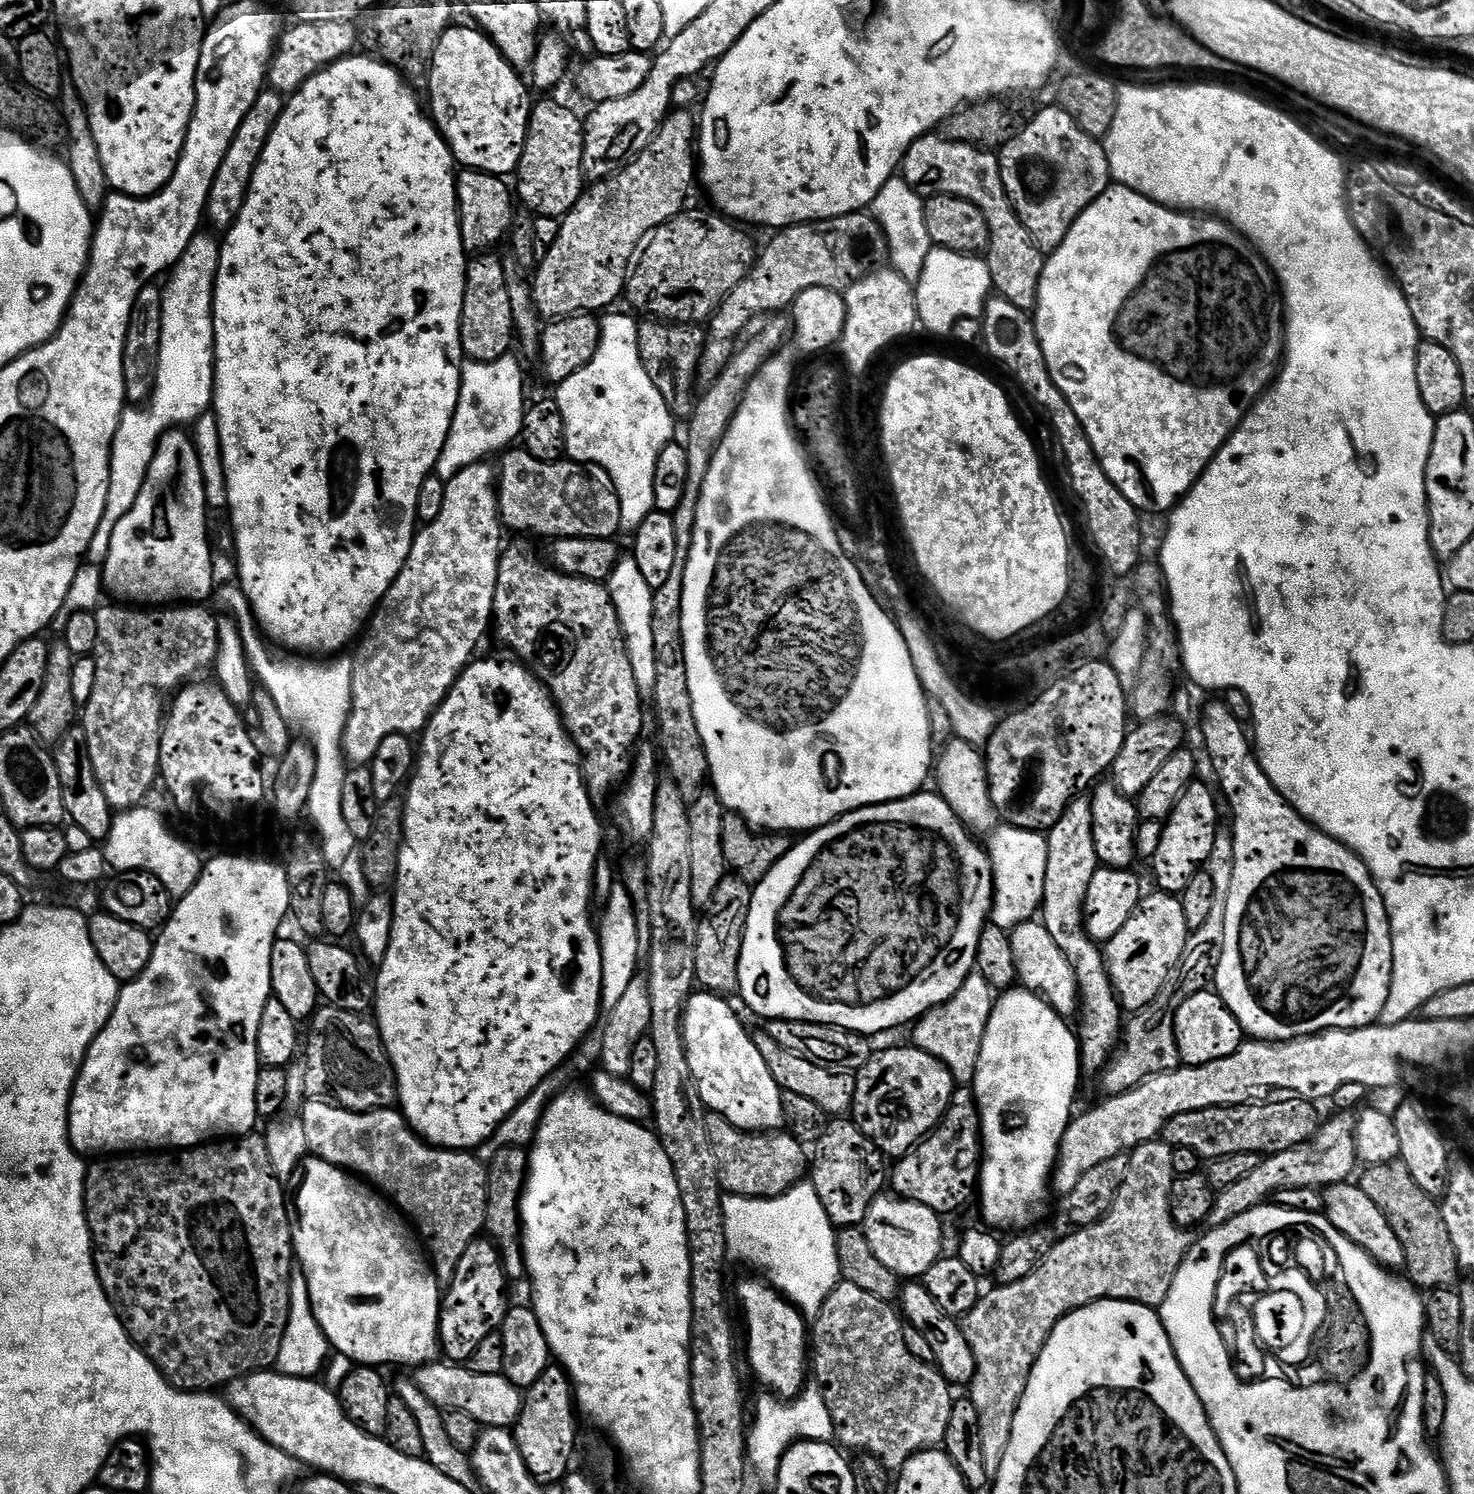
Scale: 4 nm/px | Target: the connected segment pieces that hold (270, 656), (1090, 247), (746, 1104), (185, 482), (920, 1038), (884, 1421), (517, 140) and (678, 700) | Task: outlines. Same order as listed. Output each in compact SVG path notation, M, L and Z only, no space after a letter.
M238 586L224 588L220 592L220 600L228 604L231 615L240 626L245 654L255 679L267 690L270 698L274 698L288 725L296 730L301 728L309 736L305 737L316 752L314 786L310 786L306 816L312 819L316 827L315 835L329 869L338 870L345 865L350 852L358 848L358 841L354 834L350 834L350 826L346 826L346 818L342 814L342 786L346 775L344 731L352 714L352 661L348 658L332 658L327 662L317 662L312 658L275 656L252 615L244 591Z
M1124 184L1109 186L1089 208L1082 210L1082 214L1076 219L1074 226L1070 226L1066 238L1062 238L1062 246L1054 249L1045 259L1042 278L1038 282L1038 302L1034 313L1034 323L1038 342L1042 346L1042 354L1046 358L1046 366L1050 370L1050 378L1054 382L1054 386L1058 386L1058 390L1062 390L1066 402L1070 402L1074 414L1078 414L1078 422L1082 422L1082 426L1086 430L1086 438L1090 438L1090 446L1094 450L1094 454L1098 454L1098 462L1102 466L1102 470L1106 470L1110 482L1114 482L1114 486L1118 486L1118 490L1122 490L1122 494L1126 494L1130 503L1144 514L1164 511L1167 513L1184 499L1184 495L1196 485L1196 479L1208 469L1208 463L1218 454L1218 450L1222 450L1222 446L1232 435L1232 431L1244 421L1245 414L1268 391L1272 381L1276 379L1284 359L1284 305L1281 293L1278 291L1276 273L1268 267L1263 256L1231 224L1211 214L1189 214L1168 208L1165 204L1154 202L1150 198L1130 190Z
M700 990L688 997L688 1004L684 1008L684 1045L686 1046L686 1058L690 1062L690 1074L694 1074L694 1082L698 1086L698 1094L702 1098L704 1107L708 1112L716 1112L722 1118L726 1118L726 1122L730 1122L736 1128L741 1128L744 1132L774 1132L783 1129L785 1123L782 1089L778 1086L778 1082L774 1082L774 1074L770 1074L770 1066L766 1066L766 1058L762 1058L761 1052L758 1051L753 1033L751 1031L748 1033L744 1029L743 1022L736 1017L735 1010L728 1003L729 1001L719 994Z
M169 430L158 442L154 458L150 462L150 470L142 482L142 490L130 506L130 514L114 526L114 534L110 538L110 554L103 562L102 571L104 573L104 587L109 597L115 598L120 602L127 602L132 606L168 606L173 602L204 602L212 592L212 544L208 541L208 515L210 509L206 502L206 486L202 482L202 462L198 460L198 450L196 449L195 439L188 436L184 430Z
M973 971L946 1003L931 1008L911 1025L911 1043L926 1054L938 1058L938 1062L947 1066L956 1079L957 1085L971 1085L976 1076L978 1058L982 1050L982 1038L990 1022L993 1003L994 989L991 982L979 971Z
M842 1280L823 1303L813 1324L810 1328L810 1368L814 1370L815 1383L826 1402L826 1410L830 1410L835 1439L841 1440L839 1443L845 1449L853 1448L853 1453L873 1456L889 1470L899 1470L914 1454L943 1445L946 1426L950 1426L953 1389L941 1376L939 1368L910 1354L901 1336L904 1329L901 1313L889 1301Z
M449 26L442 34L442 38L438 42L438 46L432 55L432 68L428 72L428 86L426 95L428 100L432 103L432 112L430 108L430 119L435 124L437 130L440 131L440 137L448 144L448 149L452 152L453 161L461 169L471 170L473 172L485 172L491 176L499 176L501 178L508 178L519 169L522 162L522 150L526 146L526 138L528 137L528 123L532 117L532 105L534 103L533 97L528 97L530 88L527 83L525 85L520 81L521 73L509 64L508 59L502 55L496 48L496 45L480 31L479 27L471 26L472 28L456 28L457 26Z
M780 318L768 328L765 336L757 338L753 344L748 344L733 355L732 361L718 374L718 382L699 393L696 407L692 409L688 424L688 440L683 441L686 450L686 462L690 462L690 474L686 478L686 490L682 494L682 502L678 510L672 513L674 534L678 534L678 547L674 557L674 567L670 578L666 578L663 586L658 586L652 593L654 602L654 690L650 693L650 700L656 703L656 728L660 738L658 752L662 757L662 764L668 767L667 775L678 786L678 790L685 798L695 798L709 783L710 769L706 750L702 742L702 734L698 734L698 721L694 719L694 702L690 698L690 682L686 678L686 654L684 653L684 639L682 638L682 586L684 585L684 571L692 545L694 522L698 510L698 498L702 490L702 482L706 478L706 470L710 470L710 462L728 432L730 422L738 410L740 400L744 397L746 386L760 369L762 361L769 354L775 353L776 348L784 340L784 324Z

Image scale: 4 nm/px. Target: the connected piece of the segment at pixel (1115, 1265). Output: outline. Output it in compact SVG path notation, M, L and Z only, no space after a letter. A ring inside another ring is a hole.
M1160 1138L1147 1140L1144 1144L1138 1145L1138 1147L1132 1149L1128 1156L1126 1178L1122 1182L1122 1186L1114 1198L1114 1206L1110 1206L1110 1210L1101 1220L1085 1228L1069 1231L1069 1236L1066 1237L1064 1241L1061 1239L1058 1246L1052 1247L1050 1254L1046 1254L1046 1258L1029 1274L1029 1276L1022 1278L1018 1282L992 1286L989 1292L987 1289L987 1291L981 1295L980 1301L977 1302L974 1309L970 1310L970 1314L966 1314L962 1317L960 1325L963 1334L966 1336L966 1342L970 1342L970 1350L974 1350L976 1373L970 1385L970 1391L972 1391L970 1392L970 1398L974 1402L974 1410L978 1410L978 1426L982 1430L982 1458L986 1458L986 1470L989 1474L994 1474L1002 1462L1002 1454L1006 1452L1006 1446L1010 1440L1010 1430L1014 1426L1016 1407L1020 1405L1020 1399L1026 1390L1026 1382L1034 1370L1034 1362L1038 1362L1038 1354L1042 1354L1042 1346L1046 1346L1046 1342L1052 1333L1053 1326L1057 1324L1063 1316L1079 1308L1085 1308L1088 1304L1093 1304L1099 1300L1129 1300L1135 1304L1145 1304L1147 1308L1155 1309L1159 1309L1160 1305L1166 1302L1166 1294L1170 1294L1170 1286L1172 1285L1174 1274L1178 1274L1178 1270L1182 1266L1182 1262L1186 1258L1189 1248L1191 1248L1194 1243L1193 1233L1177 1226L1174 1222L1174 1218L1170 1214L1170 1186L1172 1185L1173 1179L1174 1173L1172 1171L1171 1146L1164 1143L1163 1139Z

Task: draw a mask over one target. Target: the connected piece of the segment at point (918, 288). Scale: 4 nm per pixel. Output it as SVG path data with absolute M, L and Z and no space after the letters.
M933 247L931 254L926 258L926 266L922 266L922 274L914 287L919 323L921 325L925 324L934 335L945 335L945 337L951 333L952 328L959 319L983 317L984 308L994 292L987 259L976 254L955 252L954 250L937 247Z

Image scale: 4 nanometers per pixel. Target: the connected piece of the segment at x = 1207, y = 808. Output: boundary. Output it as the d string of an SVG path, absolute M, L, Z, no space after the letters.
M1200 783L1189 784L1168 819L1163 821L1162 842L1158 842L1158 850L1154 850L1150 861L1152 876L1156 879L1155 887L1159 891L1173 894L1184 892L1186 886L1190 886L1190 878L1202 871L1210 858L1210 850L1214 850L1220 812L1216 809L1211 790Z

